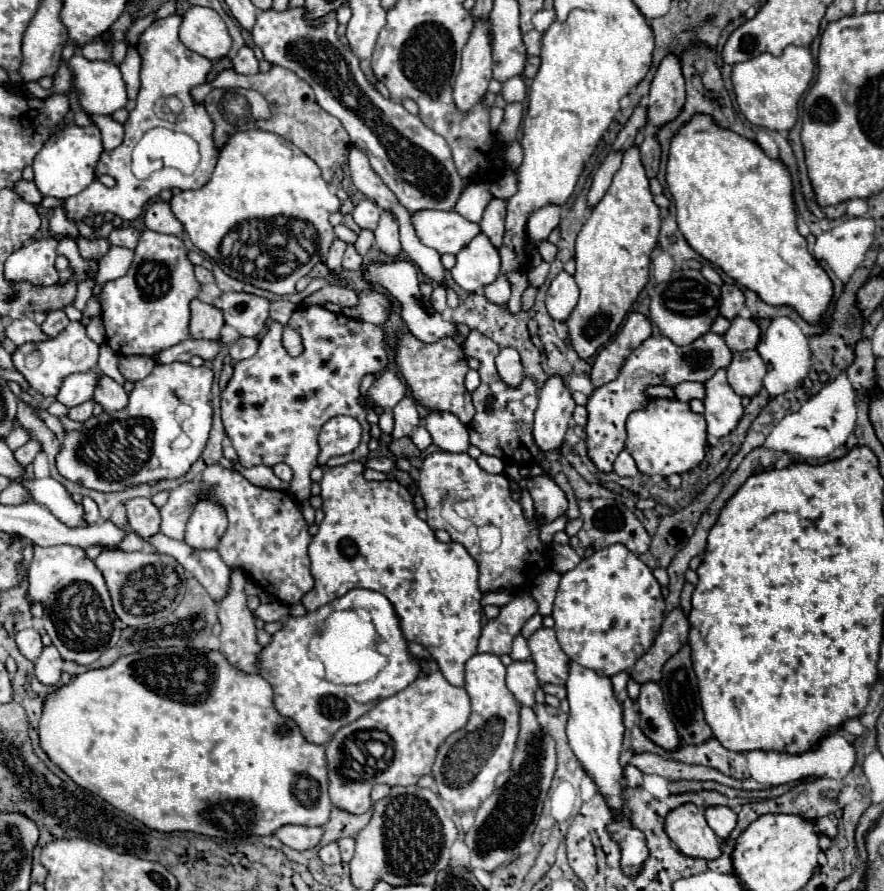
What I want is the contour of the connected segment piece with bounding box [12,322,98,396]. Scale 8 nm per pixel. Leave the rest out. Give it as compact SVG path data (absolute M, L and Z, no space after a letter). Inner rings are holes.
M70 322L56 338L42 340L42 342L26 342L16 348L12 354L16 370L28 380L28 384L44 394L44 396L56 396L64 378L76 372L86 372L96 368L98 364L98 344L92 342L86 334L86 326L82 322Z

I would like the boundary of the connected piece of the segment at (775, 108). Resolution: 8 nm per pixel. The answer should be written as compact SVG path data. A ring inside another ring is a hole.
M788 46L782 56L760 54L752 60L740 62L732 70L732 84L736 102L746 120L768 130L790 132L798 120L798 102L814 76L814 60L810 48Z

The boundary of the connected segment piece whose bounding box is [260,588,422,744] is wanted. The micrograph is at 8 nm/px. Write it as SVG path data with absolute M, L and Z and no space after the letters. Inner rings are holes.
M366 588L348 590L344 596L320 606L314 612L308 612L302 618L290 616L284 622L282 630L272 636L272 642L262 650L260 658L260 676L274 688L274 704L278 712L292 718L300 726L306 740L314 744L330 742L330 738L342 726L354 722L370 708L374 708L380 700L394 696L396 692L412 684L418 678L420 670L420 662L408 652L408 642L400 628L400 616L396 614L392 602L384 594ZM342 610L362 610L370 616L374 626L378 626L378 634L382 634L382 654L386 654L388 658L386 666L378 672L378 678L360 684L334 684L326 678L324 664L310 652L310 642L316 632L322 630L328 616Z

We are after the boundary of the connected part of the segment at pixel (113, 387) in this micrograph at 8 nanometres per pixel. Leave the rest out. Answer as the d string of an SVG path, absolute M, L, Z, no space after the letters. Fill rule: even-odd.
M104 376L102 382L98 384L98 390L94 392L94 400L106 410L106 412L114 412L114 410L122 410L128 404L128 394L126 390L116 384L112 378Z

